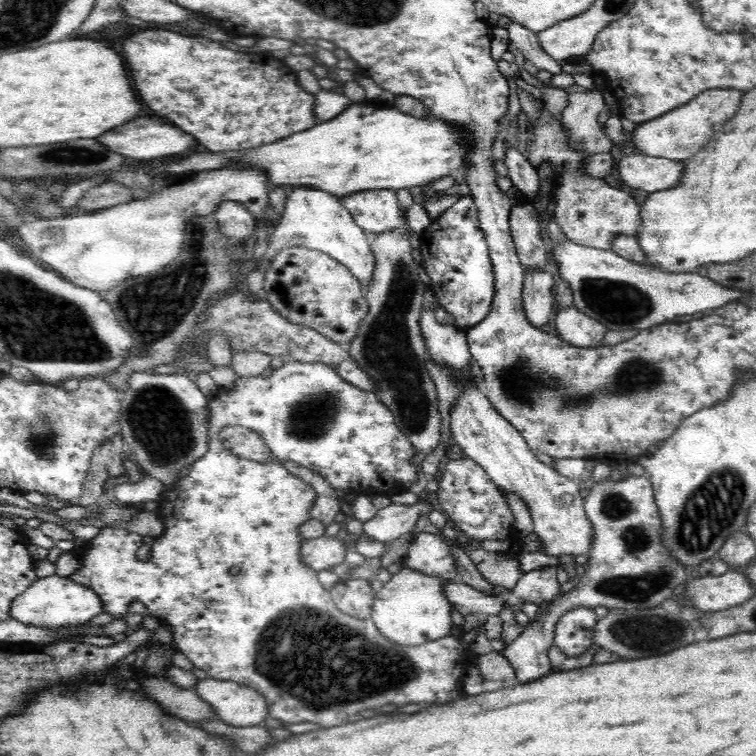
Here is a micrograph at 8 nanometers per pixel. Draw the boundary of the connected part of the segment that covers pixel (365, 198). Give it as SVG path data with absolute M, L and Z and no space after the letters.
M370 189L353 192L341 198L354 222L371 237L402 228L404 217L398 205L396 189Z

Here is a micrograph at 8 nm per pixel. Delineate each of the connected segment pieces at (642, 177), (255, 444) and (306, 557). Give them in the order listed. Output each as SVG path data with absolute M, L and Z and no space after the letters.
M640 153L624 154L617 169L624 184L651 193L674 188L682 178L683 162Z
M247 427L224 428L218 435L220 445L229 454L244 458L246 462L265 463L273 460L270 448L258 433Z
M322 535L302 541L300 556L302 563L316 572L346 563L345 554L350 548L346 540Z

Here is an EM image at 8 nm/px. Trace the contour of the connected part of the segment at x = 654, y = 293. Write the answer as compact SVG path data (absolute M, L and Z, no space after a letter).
M566 237L560 244L553 245L552 252L547 254L549 262L555 262L558 276L564 278L568 287L574 295L574 307L593 320L605 325L606 329L612 331L625 331L627 329L645 330L652 326L660 325L672 320L684 319L696 313L706 310L716 310L726 304L740 303L748 293L740 293L740 290L724 288L716 284L708 277L703 277L694 272L666 272L654 267L648 267L620 256L612 249L594 248L578 244Z

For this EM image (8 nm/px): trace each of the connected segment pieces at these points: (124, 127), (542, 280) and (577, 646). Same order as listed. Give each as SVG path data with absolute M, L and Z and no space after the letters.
M136 118L128 124L120 124L118 128L112 128L110 132L104 132L100 138L98 138L106 148L110 148L112 152L121 154L130 160L135 160L140 164L142 160L148 160L148 158L171 158L175 157L180 152L186 152L190 148L194 148L198 145L197 140L187 132L180 130L176 126L170 126L162 120L152 120L152 118Z
M526 269L523 304L524 311L531 325L540 328L546 325L555 299L553 296L554 277L547 269Z
M586 606L571 608L559 618L553 644L562 649L566 658L580 655L593 643L591 634L597 622L598 617L593 608Z

